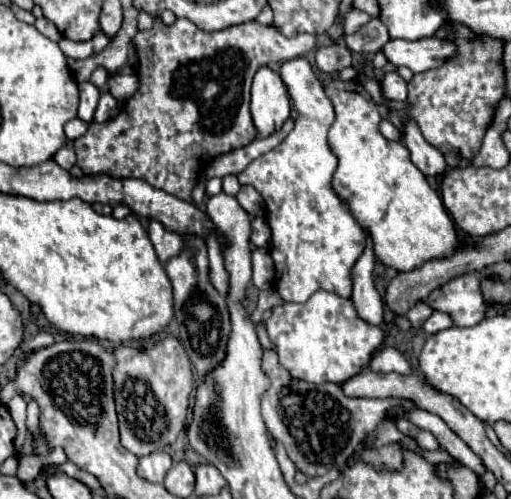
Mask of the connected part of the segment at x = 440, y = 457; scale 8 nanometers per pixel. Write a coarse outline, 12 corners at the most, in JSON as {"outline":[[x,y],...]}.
{"outline":[[443,449],[421,451],[421,455],[431,463],[459,465]]}

